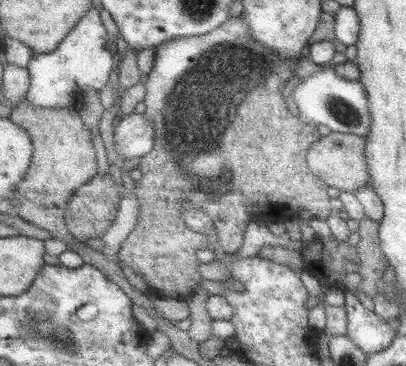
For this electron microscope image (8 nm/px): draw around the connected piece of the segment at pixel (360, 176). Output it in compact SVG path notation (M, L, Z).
M330 133L322 137L311 147L308 163L311 169L323 179L330 187L343 191L356 192L361 187L367 187L371 182L371 172L367 165L367 138L351 133Z

